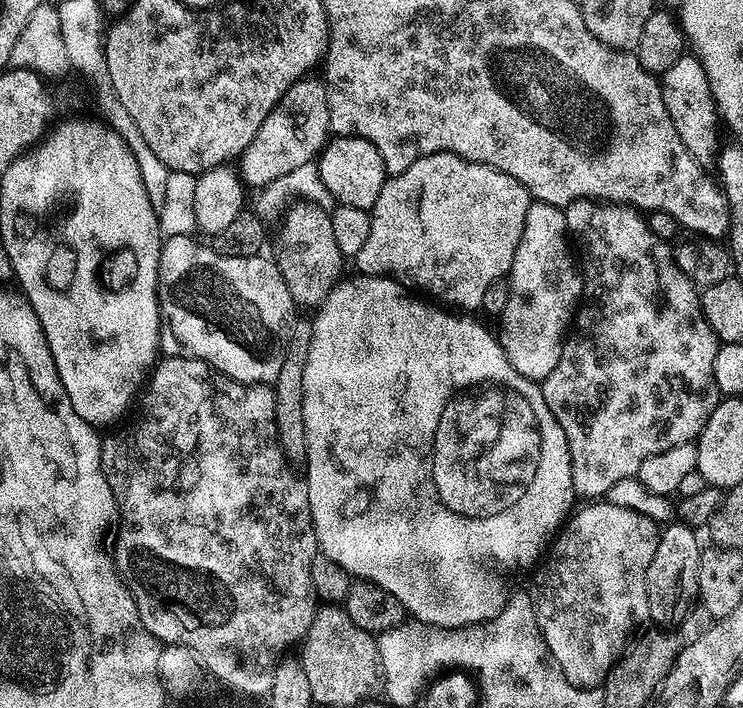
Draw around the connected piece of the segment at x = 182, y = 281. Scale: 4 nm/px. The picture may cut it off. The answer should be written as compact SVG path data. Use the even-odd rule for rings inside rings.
M170 236L160 245L160 261L158 262L158 302L160 303L160 352L165 357L169 356L189 356L191 360L201 360L206 362L217 372L224 376L229 376L231 380L236 380L240 384L263 386L275 385L278 378L278 370L282 370L282 358L286 354L288 345L288 328L294 319L294 305L292 295L286 286L286 282L280 273L279 263L267 260L267 255L261 254L250 258L234 258L233 256L223 256L218 254L216 249L207 243L199 244L192 236Z

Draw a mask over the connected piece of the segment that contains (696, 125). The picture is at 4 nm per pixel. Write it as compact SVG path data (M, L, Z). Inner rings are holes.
M682 55L678 58L678 62L674 62L674 66L670 66L670 70L666 70L659 77L659 82L662 102L666 102L666 110L670 110L670 122L674 122L674 130L678 130L678 138L682 138L682 146L686 146L686 150L690 150L690 154L694 154L694 158L699 164L711 165L722 147L722 140L719 140L720 134L716 130L716 124L718 125L716 102L712 97L710 82L706 78L706 70L702 66L702 62L697 60L695 55Z

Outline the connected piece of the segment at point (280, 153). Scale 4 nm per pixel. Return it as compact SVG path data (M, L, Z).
M305 78L294 82L276 104L276 109L266 114L266 122L258 126L258 134L238 158L238 168L249 189L265 188L270 182L298 170L298 166L315 161L330 139L330 106L326 102L323 79Z

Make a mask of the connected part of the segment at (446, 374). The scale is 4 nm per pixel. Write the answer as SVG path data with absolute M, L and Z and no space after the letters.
M356 274L353 277L353 280L341 279L336 289L315 309L310 354L306 358L302 380L302 414L306 418L308 447L306 483L319 551L330 558L330 562L338 562L349 576L369 580L382 586L382 590L390 590L390 594L402 602L405 613L424 624L439 628L465 628L467 624L498 618L512 598L517 587L516 579L523 572L530 571L536 563L536 567L541 563L542 553L551 545L573 511L572 500L577 499L577 494L570 474L566 434L562 426L558 426L554 414L550 414L550 406L546 406L540 384L518 374L518 370L510 366L499 339L493 333L491 336L478 321L471 320L468 317L471 315L457 314L435 303L425 302L388 276Z

